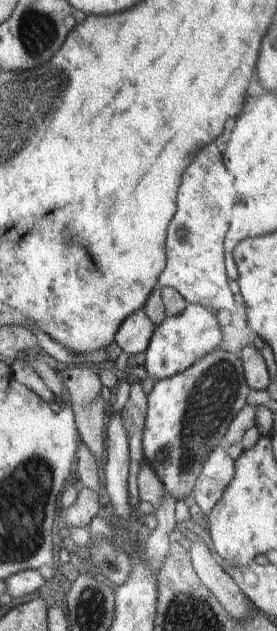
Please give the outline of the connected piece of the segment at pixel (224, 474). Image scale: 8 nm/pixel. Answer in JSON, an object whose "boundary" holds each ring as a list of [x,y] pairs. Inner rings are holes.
{"boundary":[[[222,446],[217,447],[205,460],[193,491],[197,514],[207,515],[233,475],[234,462],[225,454]]]}

